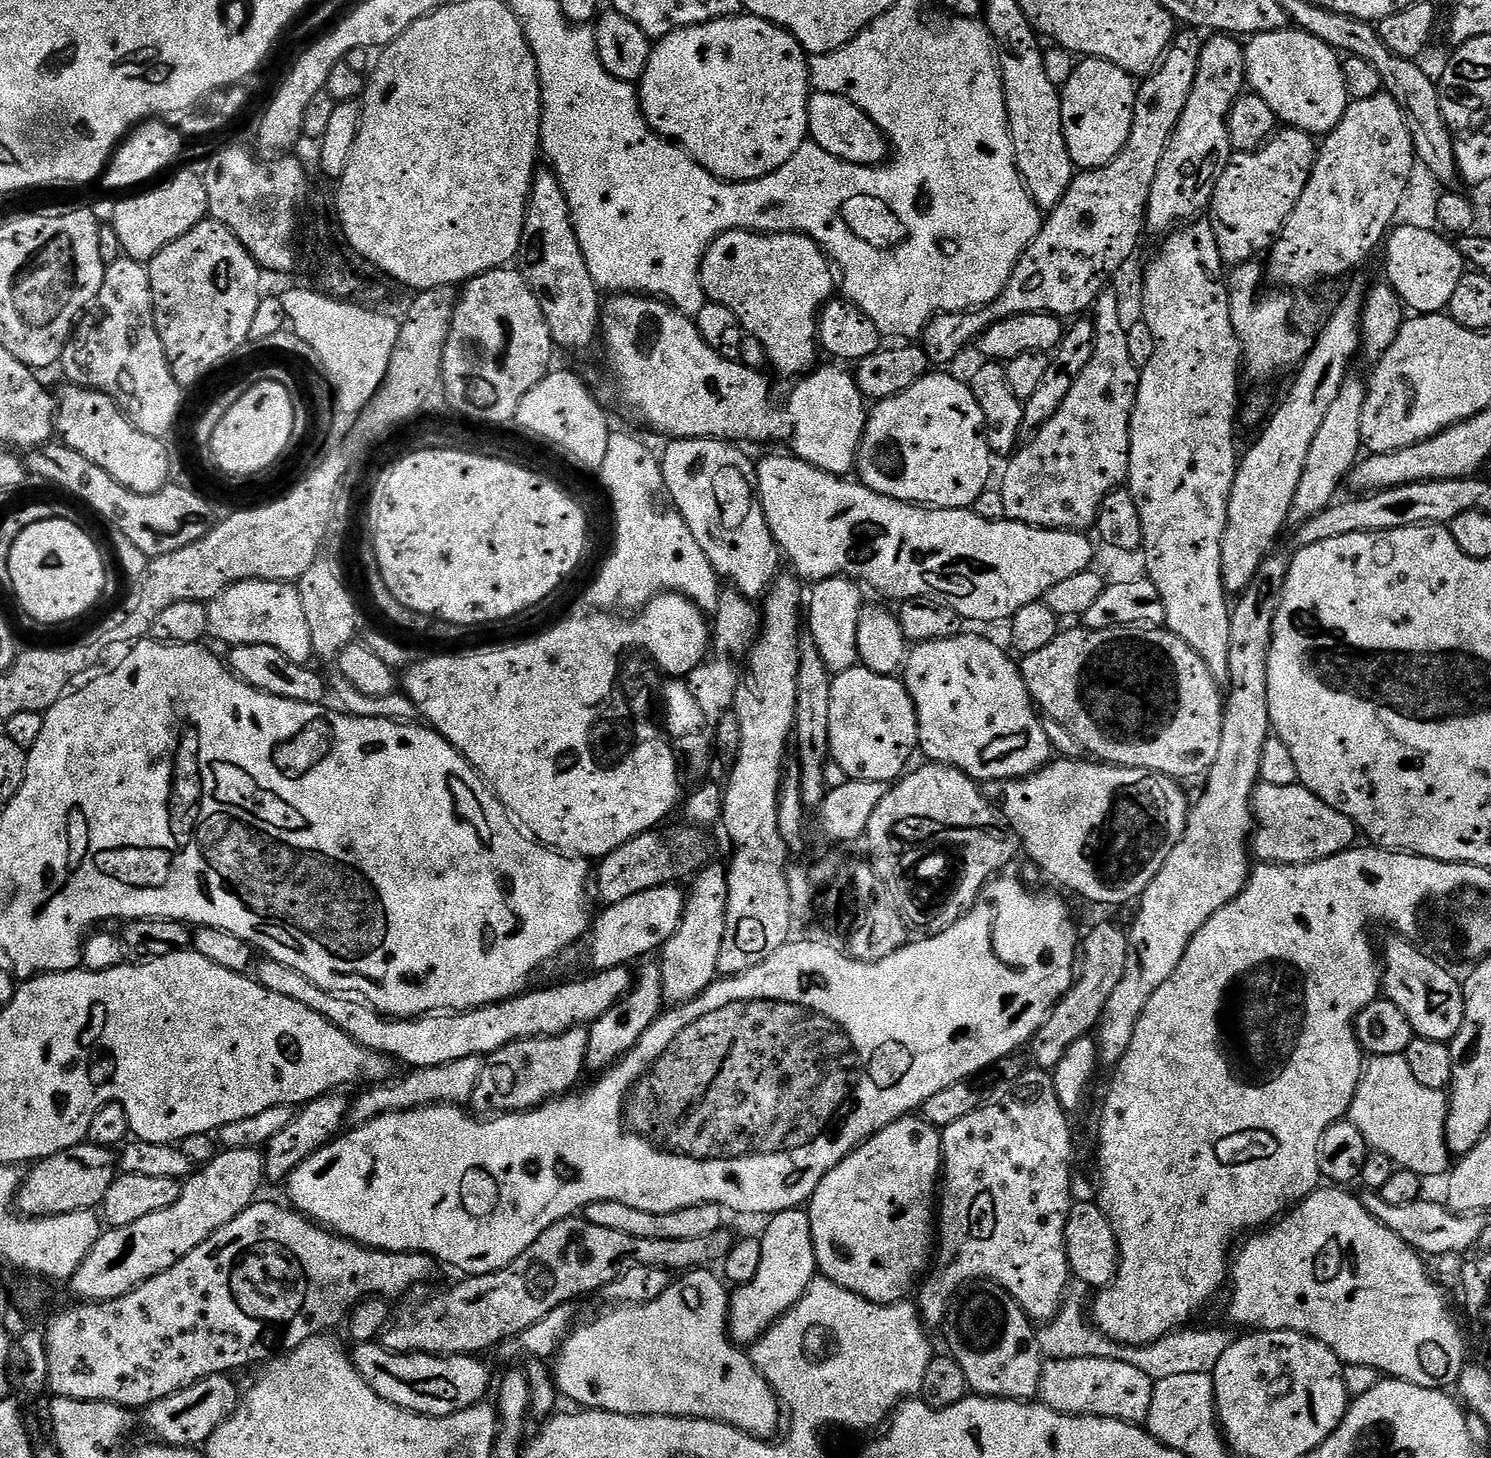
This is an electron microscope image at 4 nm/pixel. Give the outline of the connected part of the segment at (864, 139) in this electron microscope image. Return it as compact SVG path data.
M813 91L808 98L808 135L811 143L845 164L879 166L889 159L890 145L884 131L850 98L833 92Z

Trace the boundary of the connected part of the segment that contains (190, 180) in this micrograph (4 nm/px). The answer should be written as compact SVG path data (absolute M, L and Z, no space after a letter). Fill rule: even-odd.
M180 172L169 184L161 188L149 187L149 192L128 194L125 200L116 204L110 220L111 228L122 242L124 256L129 260L147 262L155 258L170 242L182 238L194 226L198 226L208 216L208 199L203 175Z

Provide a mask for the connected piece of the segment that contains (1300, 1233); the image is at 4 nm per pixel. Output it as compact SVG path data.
M1321 1186L1315 1192L1291 1209L1283 1218L1277 1219L1267 1230L1257 1231L1249 1235L1248 1240L1235 1253L1230 1264L1230 1288L1232 1284L1232 1301L1228 1304L1228 1316L1236 1324L1241 1324L1244 1330L1259 1330L1261 1332L1300 1332L1303 1336L1314 1338L1322 1342L1345 1365L1357 1364L1358 1366L1370 1366L1378 1374L1394 1380L1414 1382L1414 1386L1426 1386L1427 1388L1447 1389L1455 1385L1456 1379L1464 1367L1469 1363L1468 1344L1464 1341L1464 1332L1444 1297L1444 1292L1428 1277L1428 1268L1423 1264L1421 1253L1411 1248L1394 1230L1382 1226L1378 1218L1374 1218L1364 1209L1364 1203L1359 1195L1353 1194L1340 1186Z

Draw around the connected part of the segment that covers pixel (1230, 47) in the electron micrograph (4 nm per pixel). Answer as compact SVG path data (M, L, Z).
M1212 34L1201 43L1198 58L1198 74L1194 74L1194 86L1190 90L1190 98L1186 98L1186 110L1182 110L1182 118L1178 118L1178 126L1162 154L1162 162L1158 162L1158 174L1154 178L1154 186L1150 186L1146 228L1150 233L1167 234L1173 228L1191 222L1201 215L1200 212L1209 207L1216 189L1218 178L1226 170L1234 149L1228 133L1228 115L1246 88L1248 71L1244 61L1245 45L1231 34Z

